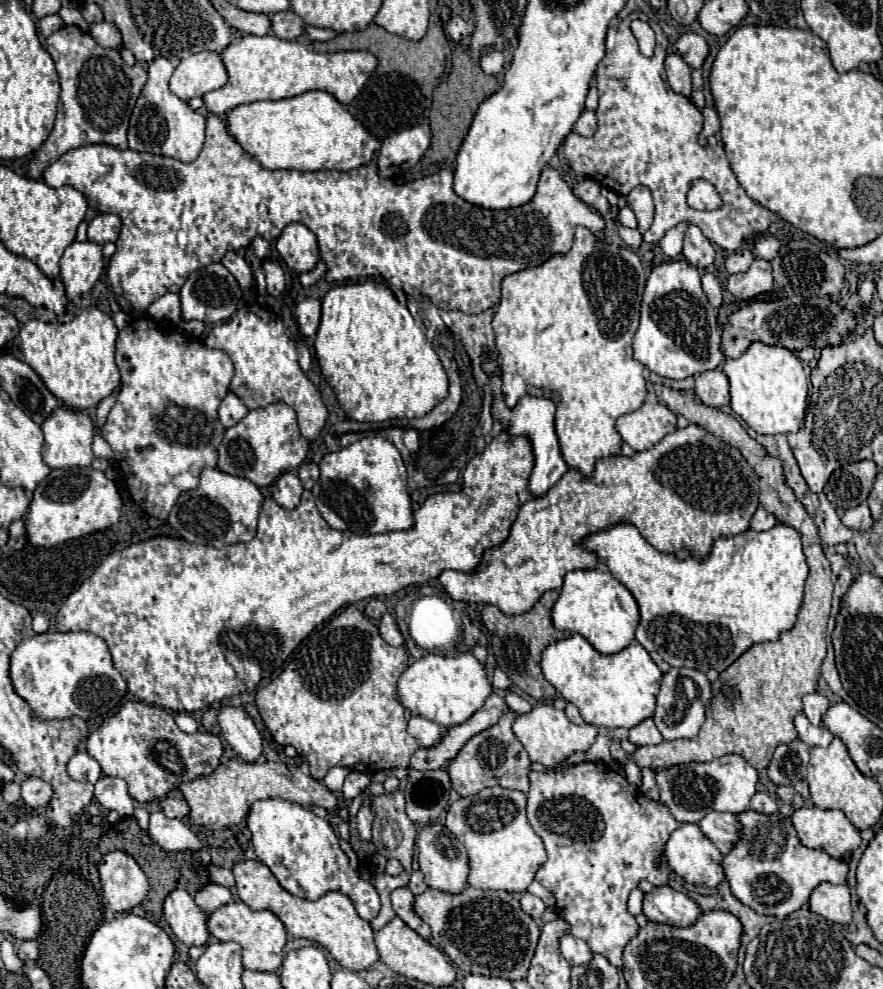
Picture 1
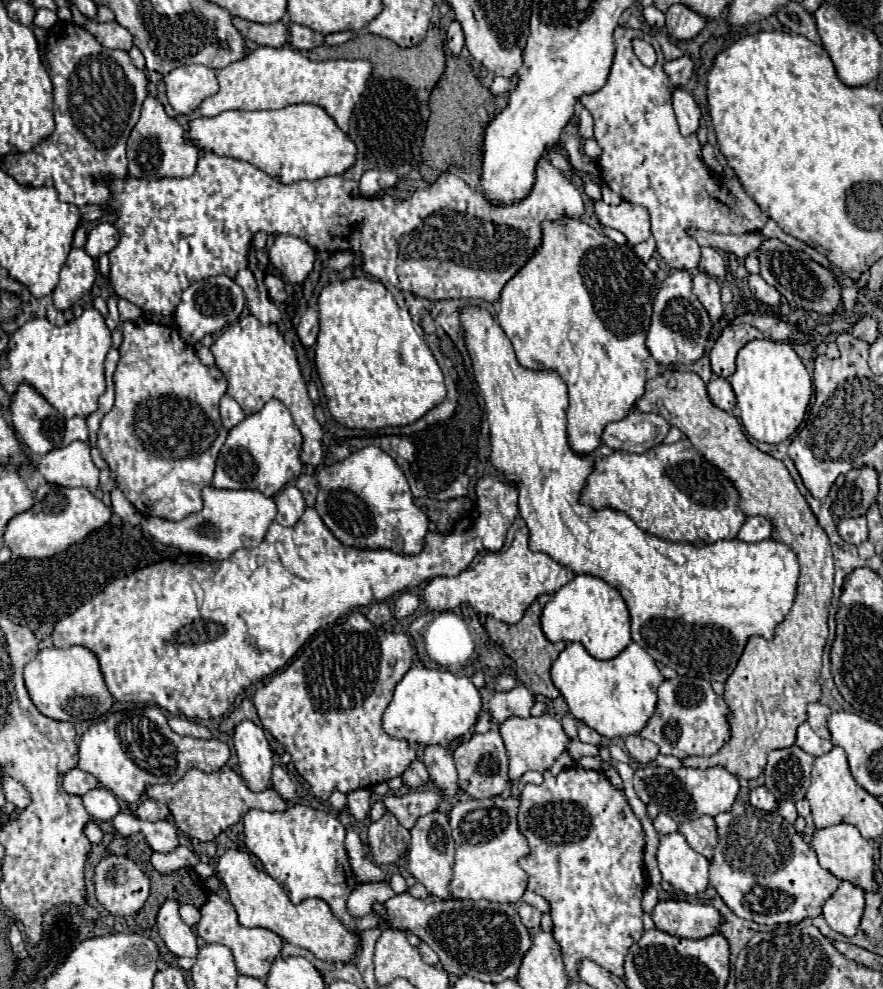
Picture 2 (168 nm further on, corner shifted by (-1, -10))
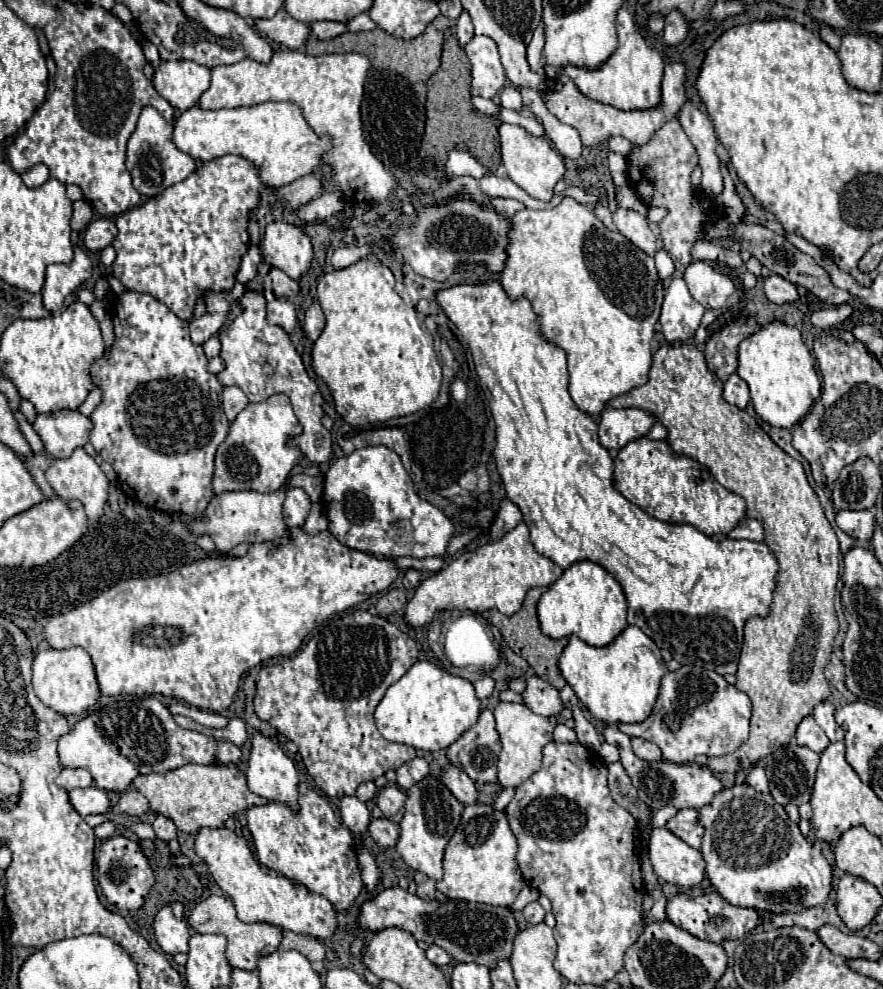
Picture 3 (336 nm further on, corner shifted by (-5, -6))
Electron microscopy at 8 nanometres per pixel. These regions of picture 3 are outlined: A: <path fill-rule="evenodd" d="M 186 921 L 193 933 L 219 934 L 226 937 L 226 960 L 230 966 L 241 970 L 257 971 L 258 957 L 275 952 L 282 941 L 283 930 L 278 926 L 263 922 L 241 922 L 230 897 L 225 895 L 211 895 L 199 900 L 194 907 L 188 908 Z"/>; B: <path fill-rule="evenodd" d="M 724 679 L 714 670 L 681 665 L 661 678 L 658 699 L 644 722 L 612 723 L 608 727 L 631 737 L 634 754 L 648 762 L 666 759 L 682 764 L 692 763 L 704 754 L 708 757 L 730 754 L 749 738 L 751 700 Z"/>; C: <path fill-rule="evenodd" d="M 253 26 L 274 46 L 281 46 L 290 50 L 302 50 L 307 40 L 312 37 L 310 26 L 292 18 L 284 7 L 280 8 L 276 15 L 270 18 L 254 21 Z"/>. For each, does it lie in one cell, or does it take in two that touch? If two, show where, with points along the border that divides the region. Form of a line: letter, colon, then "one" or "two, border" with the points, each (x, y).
A: one
B: two, border (631, 737), (642, 737), (653, 741), (659, 748), (663, 758)
C: one

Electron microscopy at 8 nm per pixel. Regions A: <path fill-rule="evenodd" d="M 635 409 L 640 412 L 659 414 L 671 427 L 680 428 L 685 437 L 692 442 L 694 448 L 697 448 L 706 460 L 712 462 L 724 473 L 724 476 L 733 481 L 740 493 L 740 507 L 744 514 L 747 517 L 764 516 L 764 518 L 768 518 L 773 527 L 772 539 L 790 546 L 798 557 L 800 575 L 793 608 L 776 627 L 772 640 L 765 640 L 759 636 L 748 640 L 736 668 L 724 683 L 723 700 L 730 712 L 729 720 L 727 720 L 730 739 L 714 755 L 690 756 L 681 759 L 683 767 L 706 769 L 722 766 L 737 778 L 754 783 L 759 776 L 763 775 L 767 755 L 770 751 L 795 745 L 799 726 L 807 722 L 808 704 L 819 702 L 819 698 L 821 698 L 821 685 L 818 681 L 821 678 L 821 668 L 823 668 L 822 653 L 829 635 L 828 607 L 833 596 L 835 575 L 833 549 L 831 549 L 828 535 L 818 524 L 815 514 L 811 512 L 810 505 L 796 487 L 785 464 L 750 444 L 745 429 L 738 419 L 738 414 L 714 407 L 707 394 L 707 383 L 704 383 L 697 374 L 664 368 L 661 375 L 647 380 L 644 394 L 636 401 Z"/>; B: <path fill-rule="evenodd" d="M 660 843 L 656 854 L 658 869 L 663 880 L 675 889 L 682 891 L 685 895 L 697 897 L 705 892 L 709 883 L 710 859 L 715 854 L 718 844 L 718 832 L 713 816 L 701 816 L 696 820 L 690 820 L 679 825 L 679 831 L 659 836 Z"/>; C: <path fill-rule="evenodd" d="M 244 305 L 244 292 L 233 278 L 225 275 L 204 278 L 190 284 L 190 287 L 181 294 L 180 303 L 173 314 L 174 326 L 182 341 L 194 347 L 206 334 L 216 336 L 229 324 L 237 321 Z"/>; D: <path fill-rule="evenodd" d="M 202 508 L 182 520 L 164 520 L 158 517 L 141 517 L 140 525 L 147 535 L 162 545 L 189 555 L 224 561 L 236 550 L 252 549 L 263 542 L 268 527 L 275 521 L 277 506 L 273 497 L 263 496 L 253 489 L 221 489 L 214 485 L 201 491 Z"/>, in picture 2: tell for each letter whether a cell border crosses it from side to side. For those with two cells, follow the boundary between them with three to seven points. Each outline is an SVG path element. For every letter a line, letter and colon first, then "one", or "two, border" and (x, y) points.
A: one
B: two, border (678, 831), (687, 843), (694, 850), (701, 853), (708, 861)
C: one
D: one

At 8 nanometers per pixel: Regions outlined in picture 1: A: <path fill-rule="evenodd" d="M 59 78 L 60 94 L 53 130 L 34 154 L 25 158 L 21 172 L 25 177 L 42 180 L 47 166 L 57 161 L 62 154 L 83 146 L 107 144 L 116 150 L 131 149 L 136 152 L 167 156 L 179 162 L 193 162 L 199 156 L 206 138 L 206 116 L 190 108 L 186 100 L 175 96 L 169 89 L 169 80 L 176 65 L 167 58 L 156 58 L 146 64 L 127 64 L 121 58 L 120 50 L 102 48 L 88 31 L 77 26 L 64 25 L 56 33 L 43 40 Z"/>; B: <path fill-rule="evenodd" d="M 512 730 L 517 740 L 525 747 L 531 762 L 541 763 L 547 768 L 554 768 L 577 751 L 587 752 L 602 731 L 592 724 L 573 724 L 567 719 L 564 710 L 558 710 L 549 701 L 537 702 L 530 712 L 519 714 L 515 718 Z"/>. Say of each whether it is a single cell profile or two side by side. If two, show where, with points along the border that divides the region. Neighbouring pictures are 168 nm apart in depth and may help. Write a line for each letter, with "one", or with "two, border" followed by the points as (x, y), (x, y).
A: two, border (146, 65), (147, 78), (129, 116), (126, 133), (128, 148)
B: one

